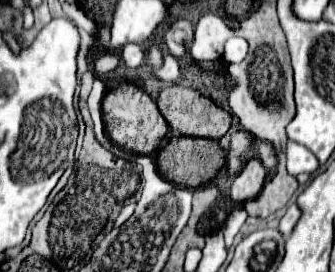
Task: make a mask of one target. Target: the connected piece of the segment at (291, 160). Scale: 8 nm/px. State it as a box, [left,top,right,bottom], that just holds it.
[286,140,318,176]

